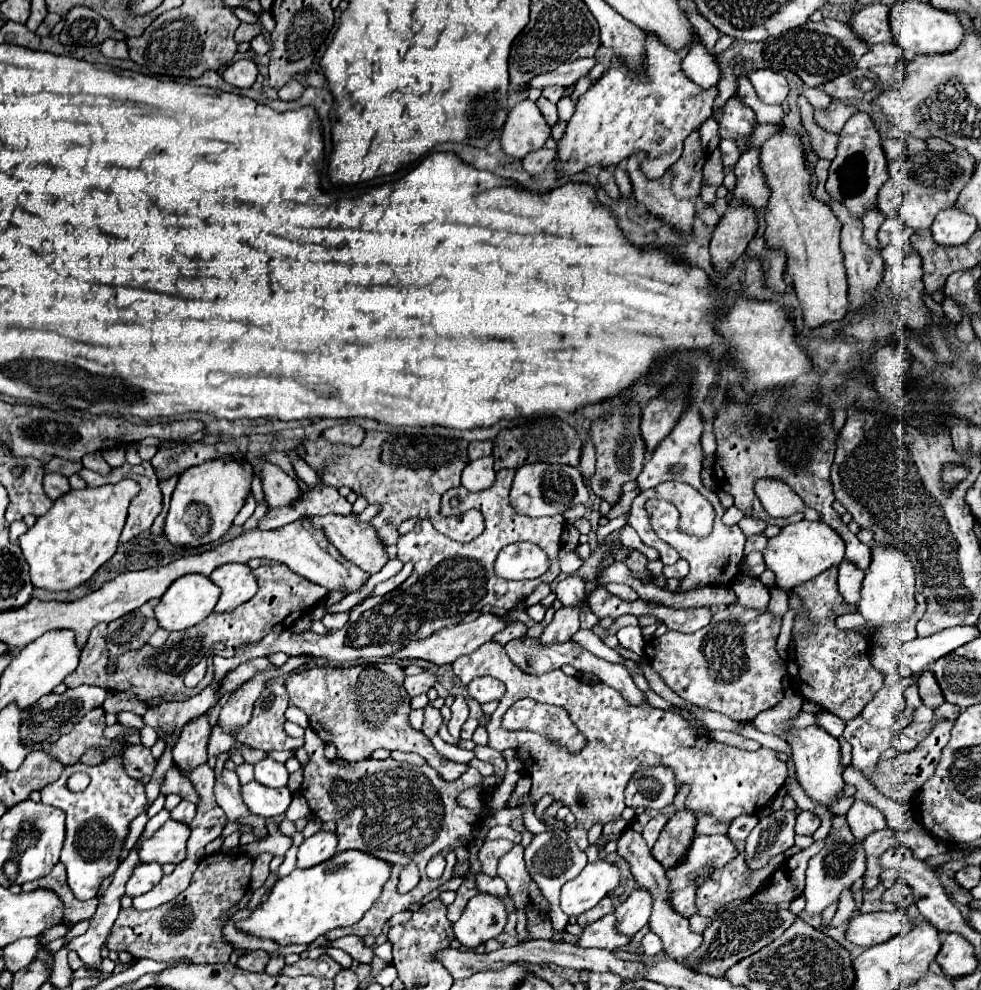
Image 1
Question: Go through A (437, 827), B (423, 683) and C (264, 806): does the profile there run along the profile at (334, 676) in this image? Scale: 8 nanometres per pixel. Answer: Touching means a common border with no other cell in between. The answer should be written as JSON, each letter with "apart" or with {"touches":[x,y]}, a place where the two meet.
{"A":{"touches":[443,776]},"B":{"touches":[405,687]},"C":"apart"}

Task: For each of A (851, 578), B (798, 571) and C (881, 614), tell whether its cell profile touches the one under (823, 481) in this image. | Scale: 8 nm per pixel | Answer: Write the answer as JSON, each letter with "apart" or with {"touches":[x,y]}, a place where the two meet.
{"A":{"touches":[854,564]},"B":{"touches":[838,534]},"C":{"touches":[870,559]}}

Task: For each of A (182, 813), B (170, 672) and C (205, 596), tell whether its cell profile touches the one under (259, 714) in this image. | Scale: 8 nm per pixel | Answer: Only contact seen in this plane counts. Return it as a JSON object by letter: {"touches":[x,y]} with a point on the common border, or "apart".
{"A":"apart","B":"apart","C":"apart"}

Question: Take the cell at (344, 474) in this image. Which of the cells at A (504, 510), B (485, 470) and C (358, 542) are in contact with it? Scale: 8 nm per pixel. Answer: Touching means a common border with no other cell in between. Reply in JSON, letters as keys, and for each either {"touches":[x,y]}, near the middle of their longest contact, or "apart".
{"A":{"touches":[454,515]},"B":{"touches":[461,472]},"C":{"touches":[376,535]}}

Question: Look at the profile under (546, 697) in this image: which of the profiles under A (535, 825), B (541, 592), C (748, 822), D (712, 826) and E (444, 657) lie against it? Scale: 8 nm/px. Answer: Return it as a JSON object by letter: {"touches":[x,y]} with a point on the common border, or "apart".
{"A":{"touches":[530,801]},"B":"apart","C":{"touches":[744,814]},"D":{"touches":[712,816]},"E":{"touches":[472,651]}}

